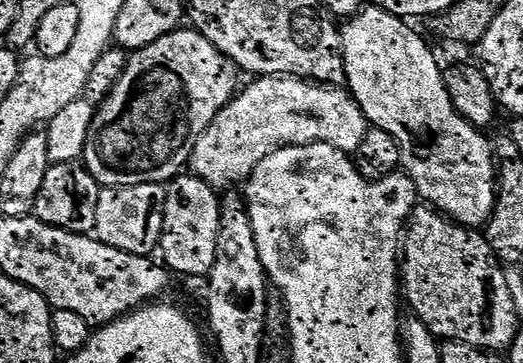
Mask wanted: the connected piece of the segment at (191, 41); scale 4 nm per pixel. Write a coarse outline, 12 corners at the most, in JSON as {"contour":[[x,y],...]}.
{"contour":[[200,32],[127,57],[93,111],[92,176],[148,172],[186,112],[215,114],[238,69]]}

